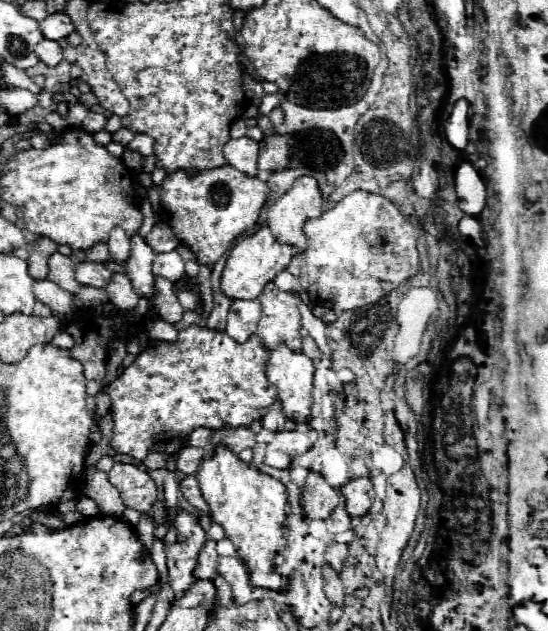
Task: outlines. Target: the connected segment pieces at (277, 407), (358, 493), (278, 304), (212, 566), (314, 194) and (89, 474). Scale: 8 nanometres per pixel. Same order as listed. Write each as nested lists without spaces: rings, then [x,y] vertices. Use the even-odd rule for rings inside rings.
[[[276,401],[274,405],[270,405],[266,415],[260,421],[262,421],[262,427],[268,431],[282,431],[284,423],[286,423],[286,417],[282,413],[282,403]]]
[[[360,477],[360,479],[352,479],[346,485],[342,485],[340,493],[346,499],[346,511],[352,517],[362,517],[370,511],[372,503],[374,503],[374,485],[368,477]]]
[[[268,283],[258,297],[262,305],[262,317],[258,323],[258,337],[268,349],[286,343],[292,351],[300,351],[300,311],[298,297],[290,291],[280,291],[274,283]]]
[[[208,539],[200,551],[200,557],[198,557],[198,567],[194,569],[194,577],[196,579],[214,579],[216,575],[216,559],[218,559],[218,553],[216,553],[216,543],[212,539]]]
[[[298,177],[288,193],[268,207],[268,227],[280,243],[306,249],[304,223],[322,215],[322,191],[314,177]]]
[[[86,467],[82,493],[94,499],[100,507],[100,513],[106,517],[122,517],[122,511],[126,509],[118,489],[108,481],[108,473],[98,471],[96,467]]]

